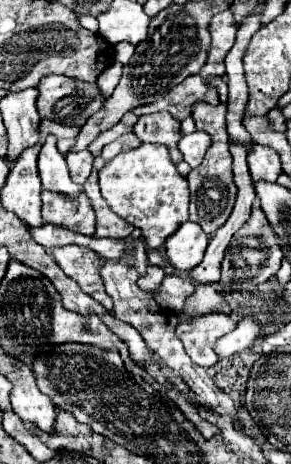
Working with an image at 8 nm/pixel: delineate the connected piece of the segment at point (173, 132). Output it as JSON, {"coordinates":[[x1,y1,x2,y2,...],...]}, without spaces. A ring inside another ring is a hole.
{"coordinates":[[166,111,142,115,134,125,134,135,146,143,162,143,170,151,172,163,182,161,182,153,178,151,176,143,180,141,180,123]]}

